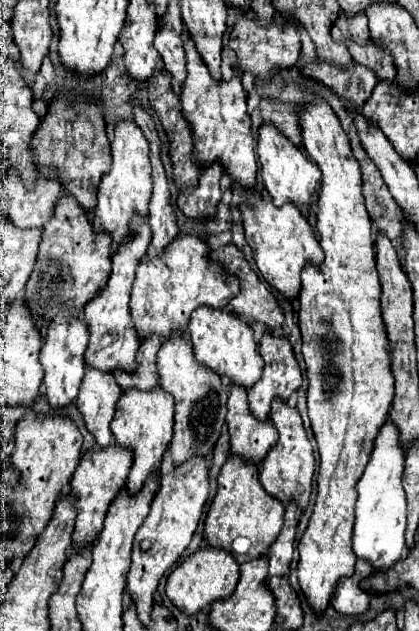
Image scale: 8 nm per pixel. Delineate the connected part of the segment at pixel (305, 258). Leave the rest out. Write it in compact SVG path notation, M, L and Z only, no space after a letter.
M266 192L250 194L248 202L242 204L240 210L244 218L246 240L254 250L254 260L264 280L272 288L276 288L286 300L290 302L296 300L300 294L300 272L304 264L320 264L320 260L324 260L324 252L318 240L314 238L308 220L292 204L284 204L282 208L276 208Z

